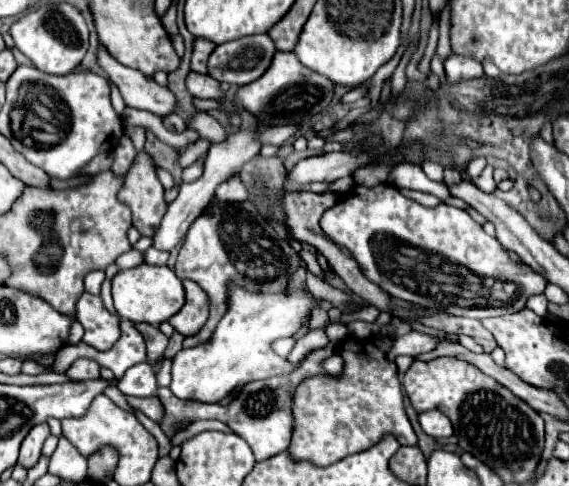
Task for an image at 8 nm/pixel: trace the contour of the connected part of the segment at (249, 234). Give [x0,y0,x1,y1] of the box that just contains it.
[175,201,303,347]

